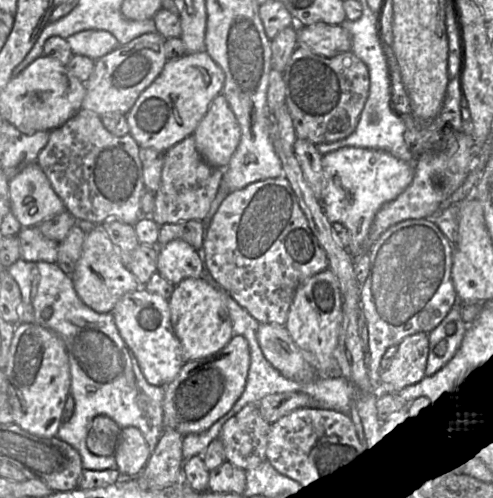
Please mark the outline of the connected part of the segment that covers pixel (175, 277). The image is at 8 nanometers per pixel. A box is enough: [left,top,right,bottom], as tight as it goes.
[157,240,205,286]

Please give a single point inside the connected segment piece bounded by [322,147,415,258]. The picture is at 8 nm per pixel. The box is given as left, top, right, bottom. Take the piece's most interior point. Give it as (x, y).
(359, 181)

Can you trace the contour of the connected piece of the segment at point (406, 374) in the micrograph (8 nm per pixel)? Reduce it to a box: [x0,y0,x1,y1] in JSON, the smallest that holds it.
[374,333,429,397]

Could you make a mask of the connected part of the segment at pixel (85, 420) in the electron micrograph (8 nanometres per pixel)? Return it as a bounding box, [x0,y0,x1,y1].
[6,258,164,469]

